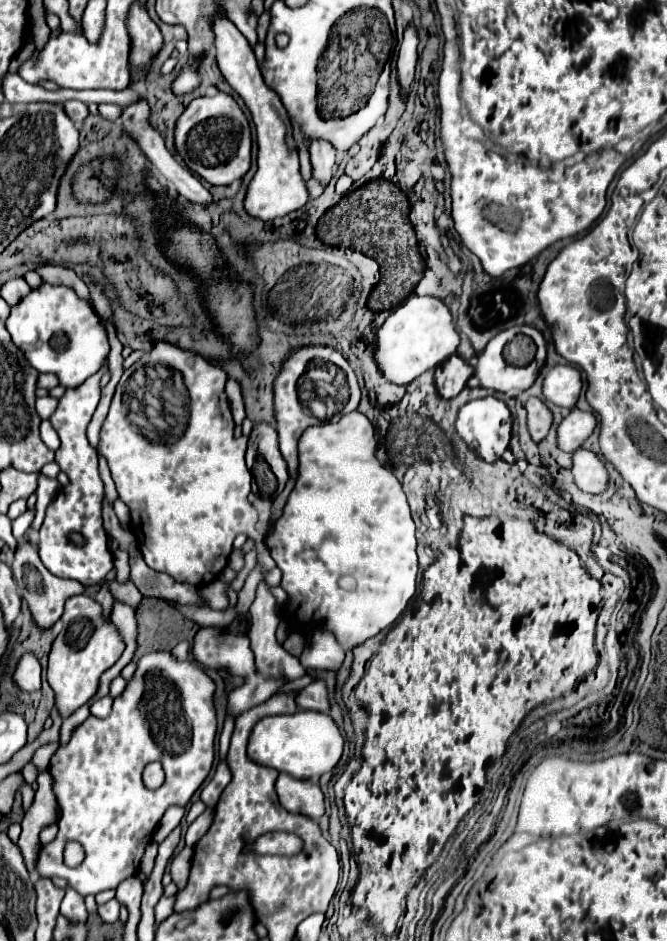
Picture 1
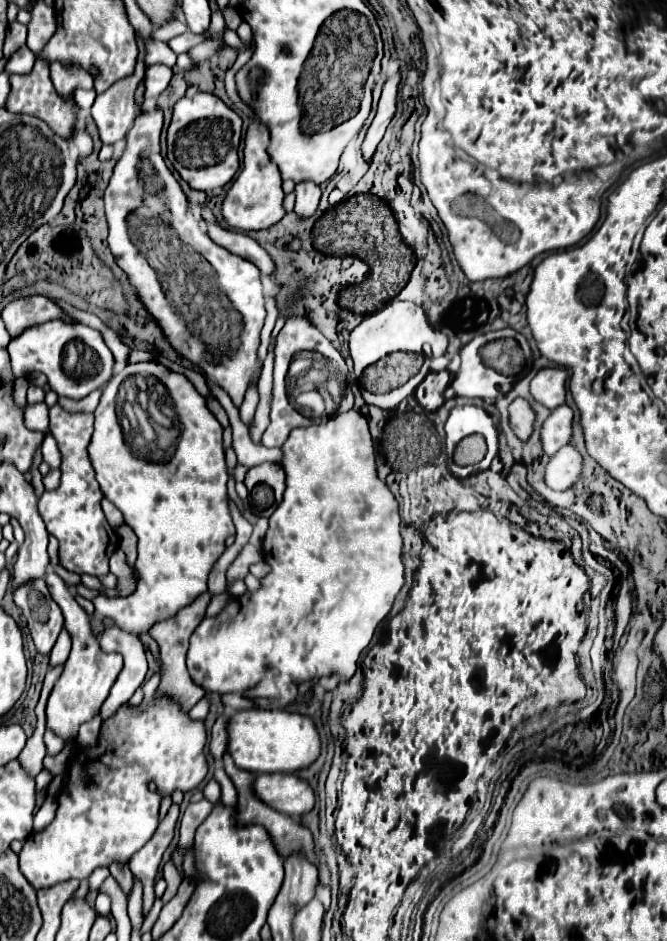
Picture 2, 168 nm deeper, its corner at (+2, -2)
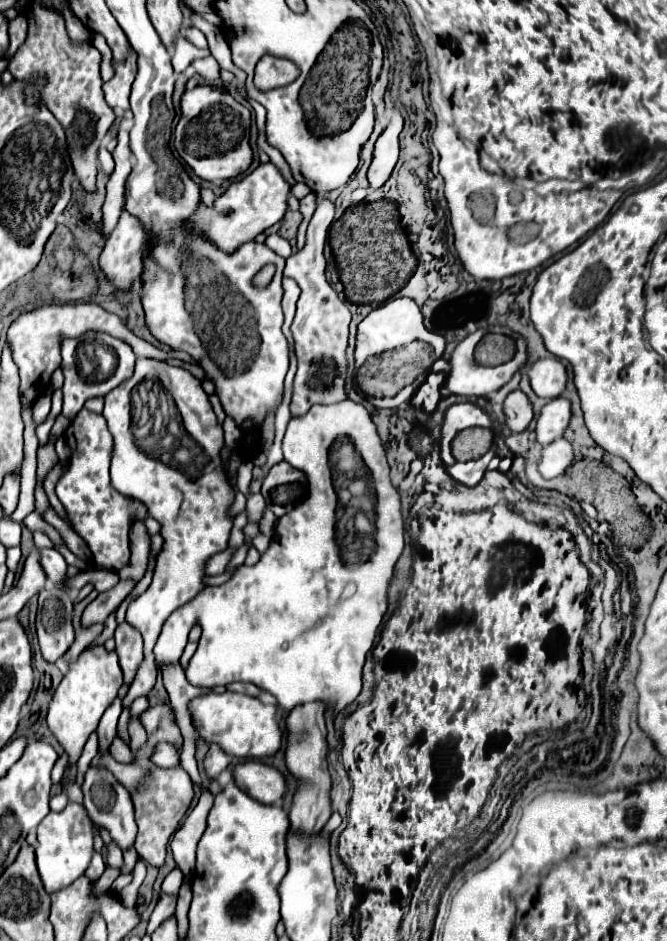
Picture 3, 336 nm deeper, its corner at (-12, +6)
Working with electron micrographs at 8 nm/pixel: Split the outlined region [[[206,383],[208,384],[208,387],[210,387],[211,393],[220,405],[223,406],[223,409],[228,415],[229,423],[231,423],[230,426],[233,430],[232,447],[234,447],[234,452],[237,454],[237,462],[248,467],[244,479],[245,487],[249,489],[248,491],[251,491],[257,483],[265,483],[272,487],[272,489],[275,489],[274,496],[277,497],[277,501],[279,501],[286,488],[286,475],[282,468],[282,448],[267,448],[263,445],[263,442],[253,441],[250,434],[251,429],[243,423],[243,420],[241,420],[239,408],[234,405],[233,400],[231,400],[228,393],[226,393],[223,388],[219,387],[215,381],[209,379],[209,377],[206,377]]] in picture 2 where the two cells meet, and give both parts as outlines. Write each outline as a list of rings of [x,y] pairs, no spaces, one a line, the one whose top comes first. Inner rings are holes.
[[[206,377],[206,383],[228,415],[233,430],[232,447],[234,447],[234,452],[237,454],[237,462],[248,468],[265,462],[282,464],[282,448],[267,448],[263,445],[263,442],[253,441],[250,434],[251,429],[241,420],[239,408],[234,405],[228,393],[209,377]]]
[[[265,462],[248,468],[244,479],[245,487],[251,491],[257,483],[265,483],[275,489],[274,496],[279,501],[286,488],[286,475],[282,464]]]

